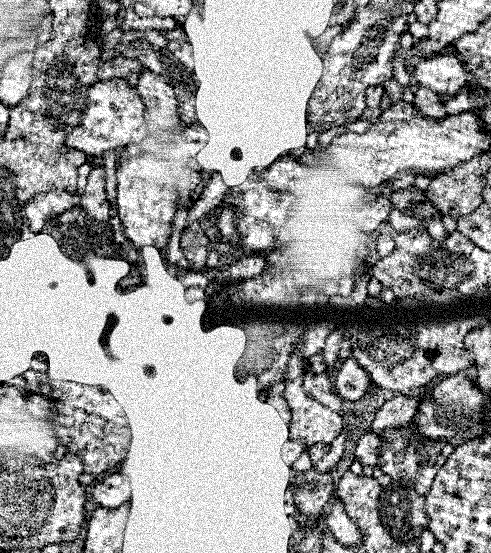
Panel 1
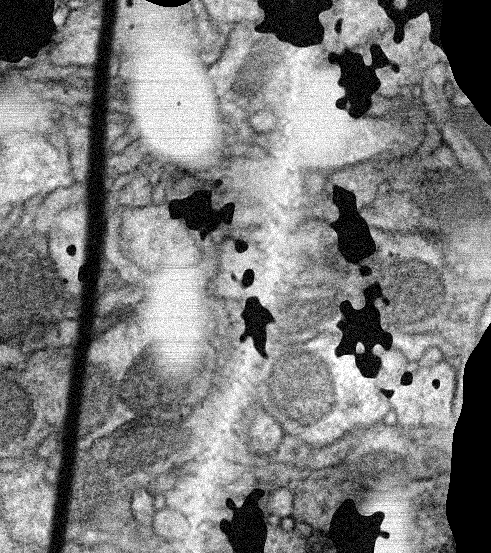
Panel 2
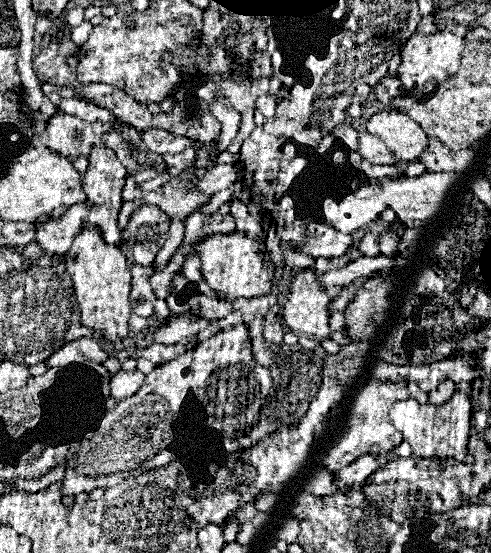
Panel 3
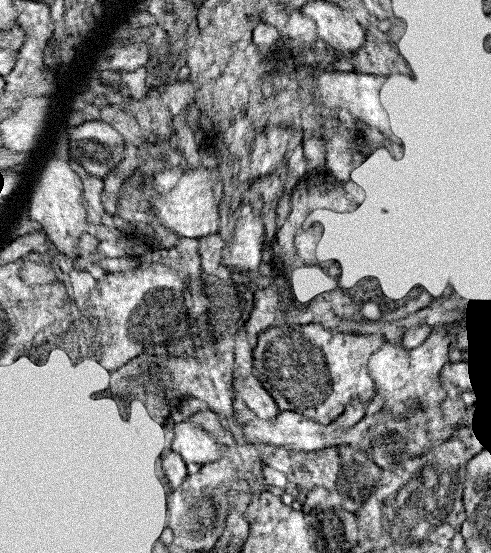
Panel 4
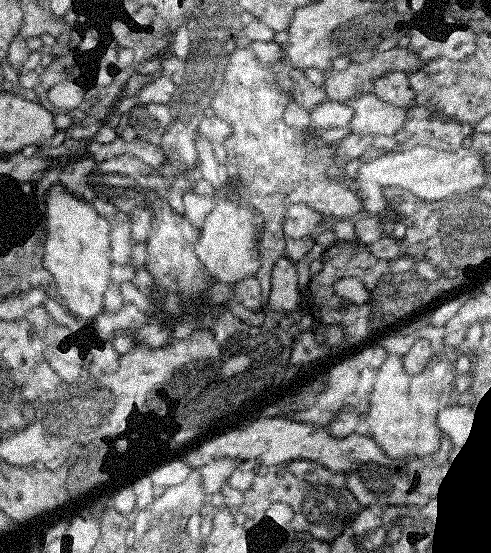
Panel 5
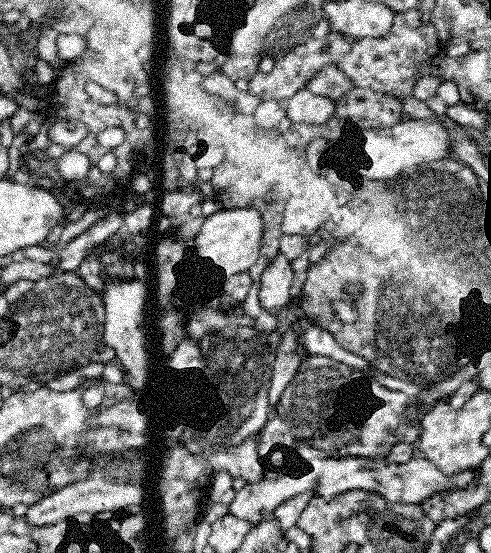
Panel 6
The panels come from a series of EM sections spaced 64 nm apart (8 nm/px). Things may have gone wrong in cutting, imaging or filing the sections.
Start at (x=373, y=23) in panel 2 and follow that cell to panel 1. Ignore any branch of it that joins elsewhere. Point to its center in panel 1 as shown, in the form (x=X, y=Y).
(x=466, y=4)

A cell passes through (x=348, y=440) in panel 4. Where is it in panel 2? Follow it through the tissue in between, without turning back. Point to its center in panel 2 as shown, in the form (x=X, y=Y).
(x=292, y=452)

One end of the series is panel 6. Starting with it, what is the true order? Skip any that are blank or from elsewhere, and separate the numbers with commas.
6, 5, 4, 3, 2, 1

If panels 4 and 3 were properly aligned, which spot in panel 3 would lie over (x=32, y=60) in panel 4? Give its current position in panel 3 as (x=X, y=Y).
(x=0, y=106)

